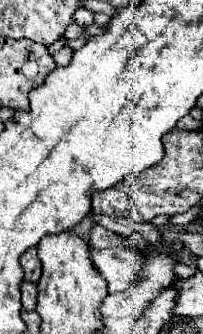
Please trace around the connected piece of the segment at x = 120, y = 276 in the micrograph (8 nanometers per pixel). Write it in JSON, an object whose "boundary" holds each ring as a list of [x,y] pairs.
{"boundary":[[[128,248],[92,250],[92,262],[108,282],[108,292],[122,292],[142,274],[144,258]]]}

